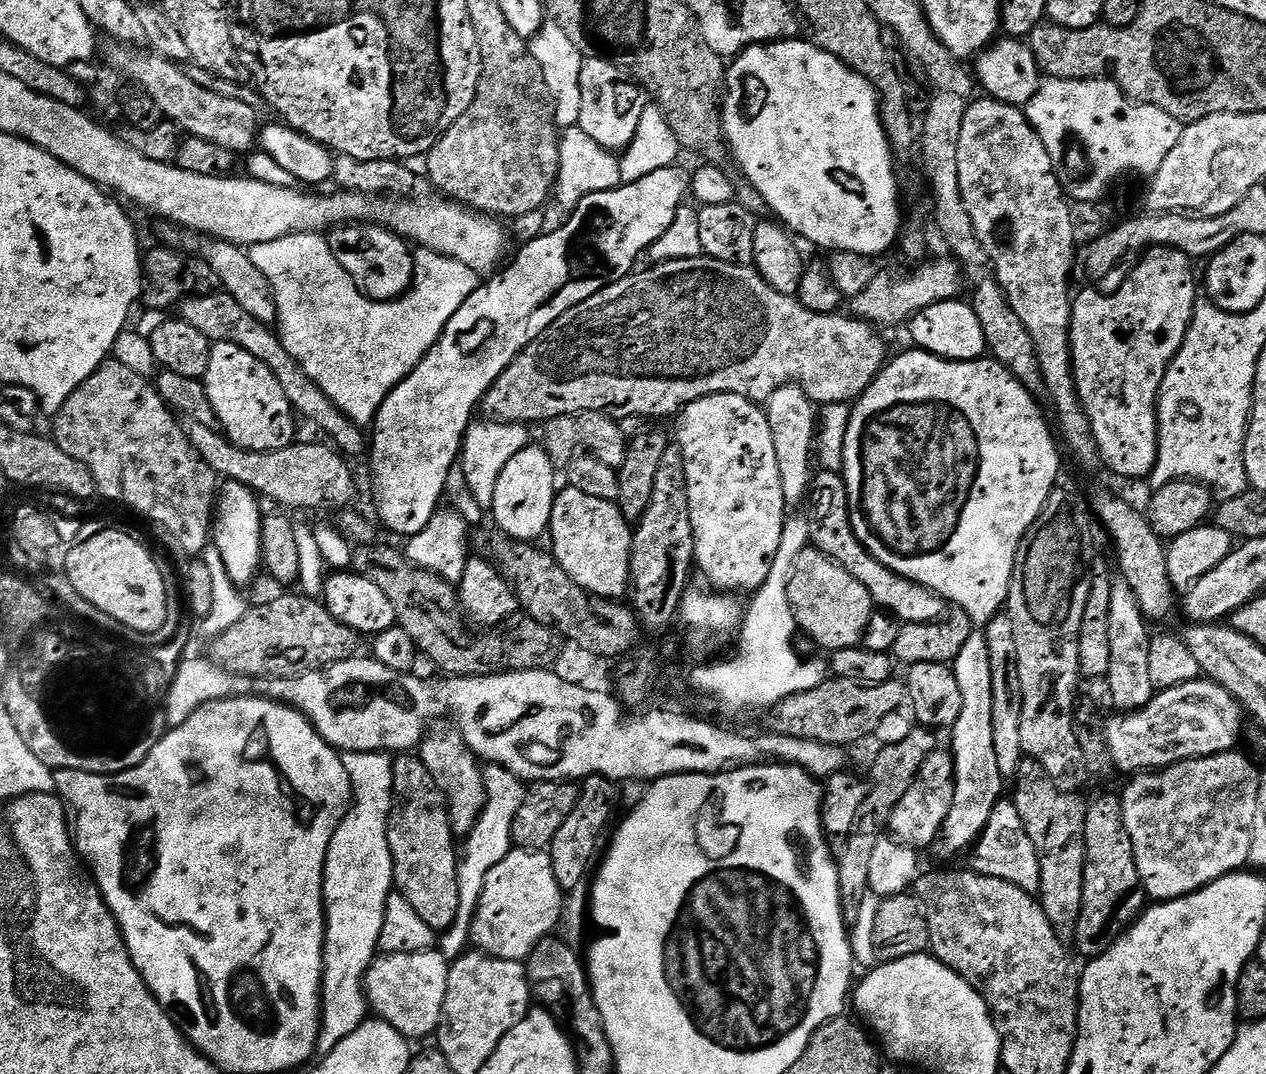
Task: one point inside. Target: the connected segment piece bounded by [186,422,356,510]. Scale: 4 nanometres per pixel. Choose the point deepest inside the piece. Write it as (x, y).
(301, 475)

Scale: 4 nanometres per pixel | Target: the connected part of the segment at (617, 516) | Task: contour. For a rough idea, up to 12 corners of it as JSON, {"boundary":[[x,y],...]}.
{"boundary":[[557,491],[550,551],[590,594],[629,595],[619,503]]}

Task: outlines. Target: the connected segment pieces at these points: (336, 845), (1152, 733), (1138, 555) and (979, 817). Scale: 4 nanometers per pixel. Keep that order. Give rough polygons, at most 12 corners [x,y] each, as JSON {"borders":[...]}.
{"borders":[[[343,753],[352,806],[324,863],[326,1057],[369,1019],[394,894],[392,761]],[[1207,678],[1107,717],[1112,767],[1233,751],[1239,702]],[[1112,492],[1092,508],[1112,539],[1118,574],[1142,614],[1160,620],[1178,596],[1165,541]],[[974,628],[952,669],[951,808],[932,852],[979,839],[1003,795],[994,751],[990,652]]]}

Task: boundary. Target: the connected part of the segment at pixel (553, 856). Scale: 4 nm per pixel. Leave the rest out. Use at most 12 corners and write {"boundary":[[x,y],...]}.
{"boundary":[[586,776],[546,851],[571,894],[616,808],[617,781]]}

